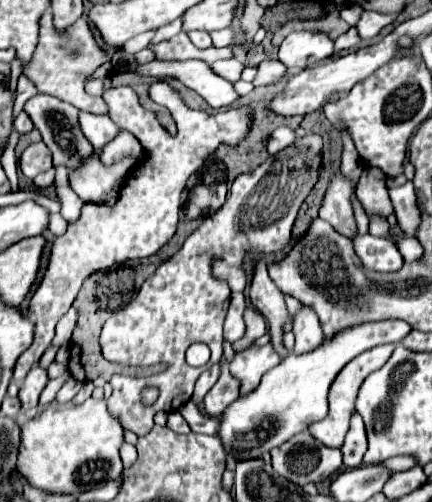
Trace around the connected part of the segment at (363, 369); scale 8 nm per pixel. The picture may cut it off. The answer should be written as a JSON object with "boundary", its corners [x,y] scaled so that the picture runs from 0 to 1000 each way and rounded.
{"boundary":[[[898,683],[898,687],[880,687],[870,695],[856,695],[852,703],[838,703],[833,711],[815,715],[782,747],[778,747],[778,759],[769,763],[769,775],[759,779],[759,831],[750,831],[745,839],[731,839],[713,851],[713,859],[722,863],[722,871],[731,871],[741,882],[759,886],[759,890],[787,890],[792,878],[796,878],[796,867],[810,851],[810,823],[819,819],[819,799],[824,799],[824,787],[829,787],[829,775],[838,767],[838,759],[870,735],[880,735],[907,707],[912,699],[912,687]]]}

